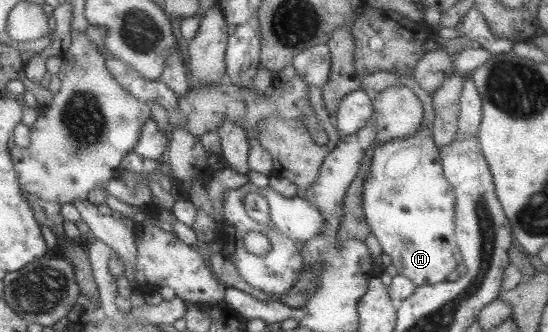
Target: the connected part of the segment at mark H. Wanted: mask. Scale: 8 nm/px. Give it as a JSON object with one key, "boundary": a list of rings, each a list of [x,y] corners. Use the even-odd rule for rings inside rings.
{"boundary":[[[428,128],[417,130],[409,138],[397,138],[373,146],[369,174],[365,174],[363,180],[361,206],[382,254],[391,257],[396,274],[407,278],[415,287],[445,283],[457,264],[462,263],[455,241],[455,194],[443,176],[438,148]]]}

